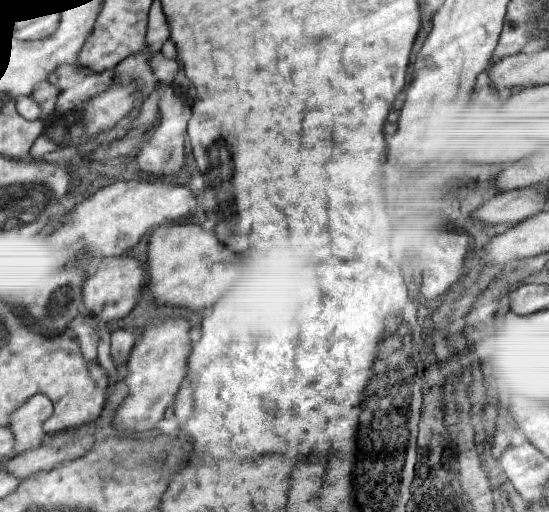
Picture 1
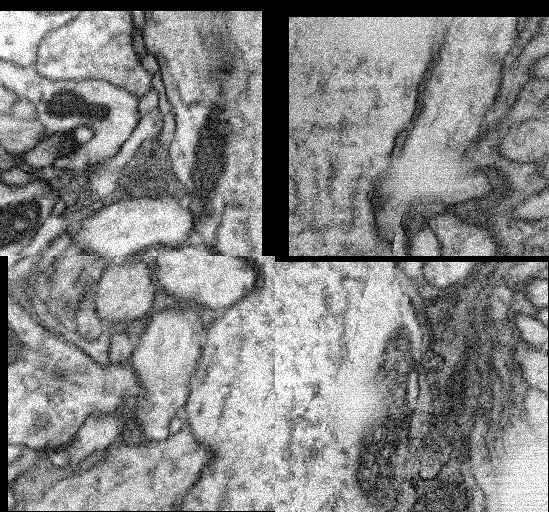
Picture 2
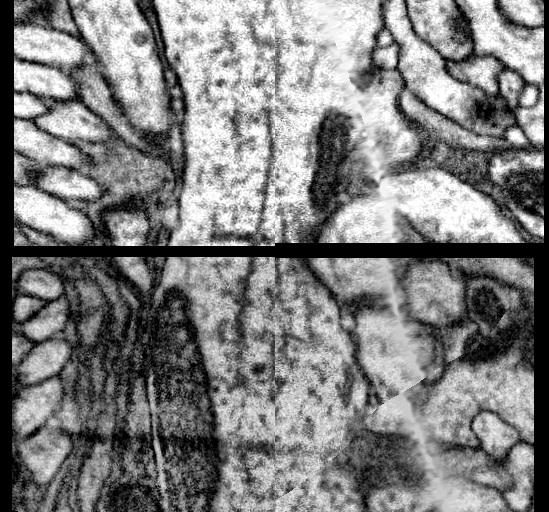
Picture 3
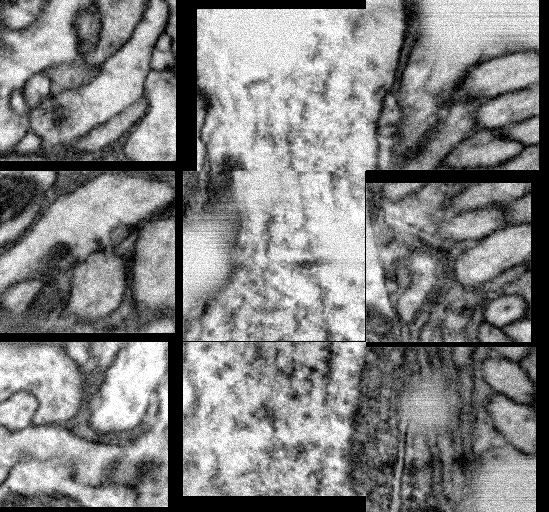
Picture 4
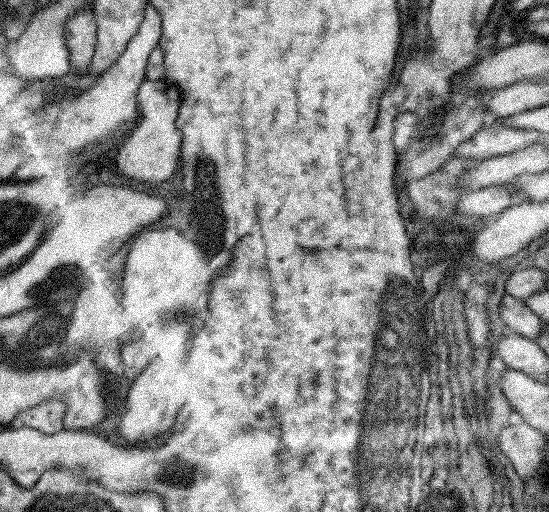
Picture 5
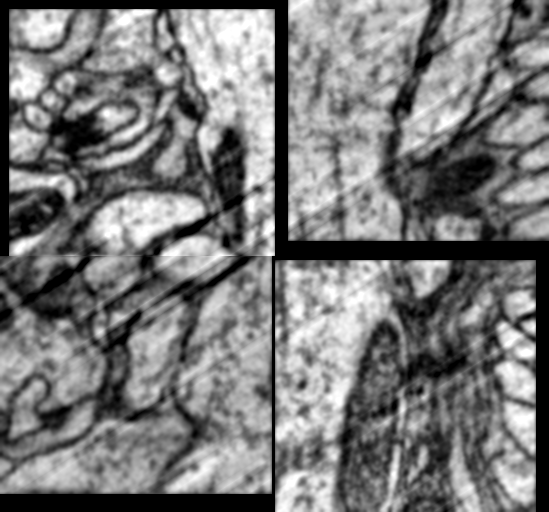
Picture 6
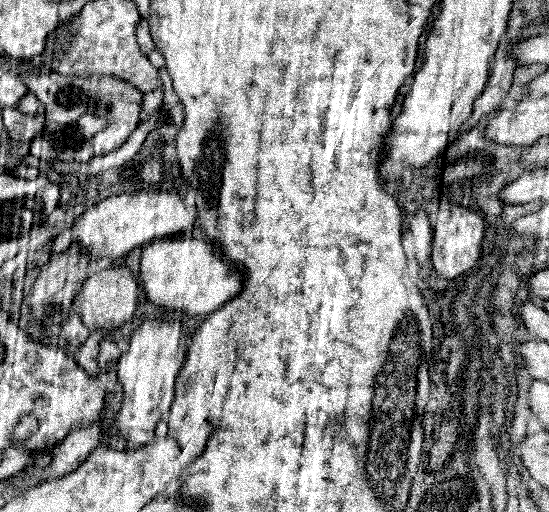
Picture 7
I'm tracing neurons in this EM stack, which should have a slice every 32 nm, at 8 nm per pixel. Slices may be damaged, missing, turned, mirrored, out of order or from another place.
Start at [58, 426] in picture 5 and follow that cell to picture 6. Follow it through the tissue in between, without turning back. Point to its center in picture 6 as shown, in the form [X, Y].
[24, 418]

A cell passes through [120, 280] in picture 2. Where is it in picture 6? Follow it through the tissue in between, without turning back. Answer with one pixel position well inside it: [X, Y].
[110, 271]

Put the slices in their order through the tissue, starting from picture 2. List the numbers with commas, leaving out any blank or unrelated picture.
2, 7, 6, 1, 3, 4, 5

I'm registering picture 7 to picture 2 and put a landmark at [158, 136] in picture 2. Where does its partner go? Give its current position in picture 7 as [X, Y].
[164, 128]

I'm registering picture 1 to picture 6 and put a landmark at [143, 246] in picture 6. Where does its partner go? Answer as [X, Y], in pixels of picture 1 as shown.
[135, 237]

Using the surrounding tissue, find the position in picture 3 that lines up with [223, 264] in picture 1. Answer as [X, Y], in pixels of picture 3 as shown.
[328, 235]

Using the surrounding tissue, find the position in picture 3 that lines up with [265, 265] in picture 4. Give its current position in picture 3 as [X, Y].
[285, 237]

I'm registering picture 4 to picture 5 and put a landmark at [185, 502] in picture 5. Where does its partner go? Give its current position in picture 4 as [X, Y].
[155, 497]

